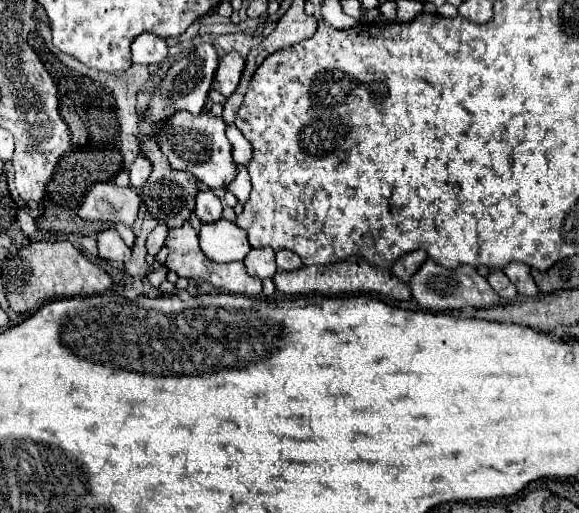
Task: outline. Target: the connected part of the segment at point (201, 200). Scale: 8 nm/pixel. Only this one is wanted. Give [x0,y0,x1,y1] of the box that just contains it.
[195,192,221,222]

